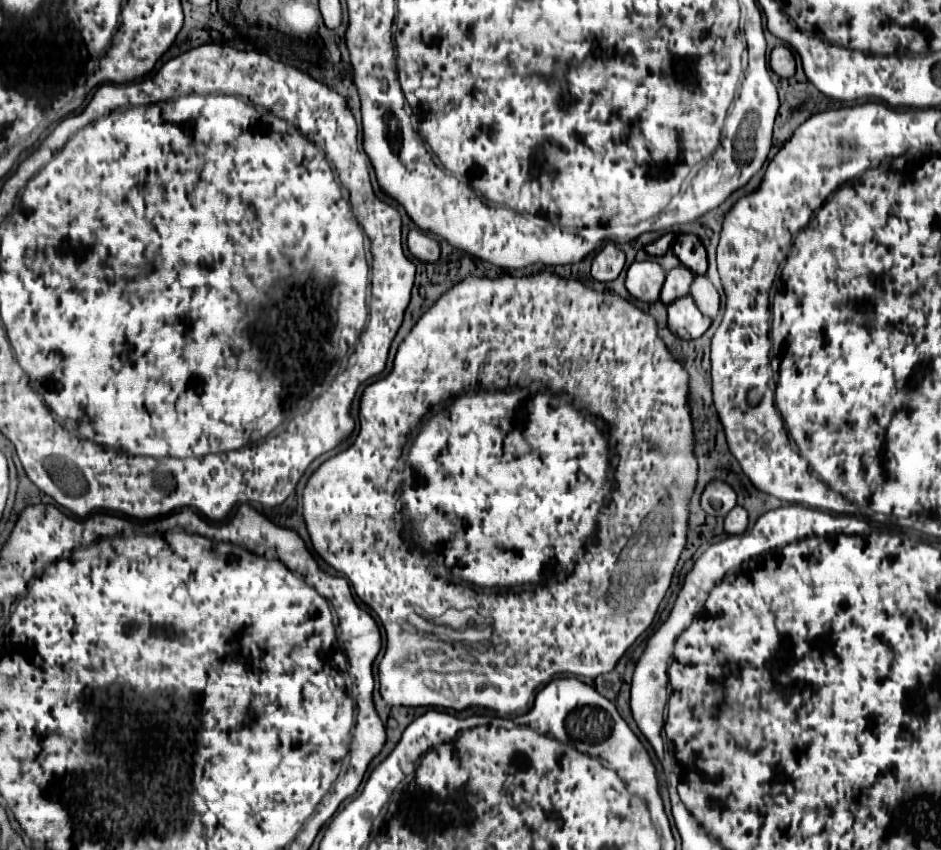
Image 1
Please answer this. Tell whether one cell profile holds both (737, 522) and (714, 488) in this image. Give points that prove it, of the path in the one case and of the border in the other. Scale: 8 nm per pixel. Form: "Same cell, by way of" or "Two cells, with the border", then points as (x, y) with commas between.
Two cells, with the border (722, 521), (727, 517), (727, 514), (729, 514), (729, 512), (731, 512), (731, 510), (733, 510), (733, 508), (735, 508), (735, 506), (738, 505)

